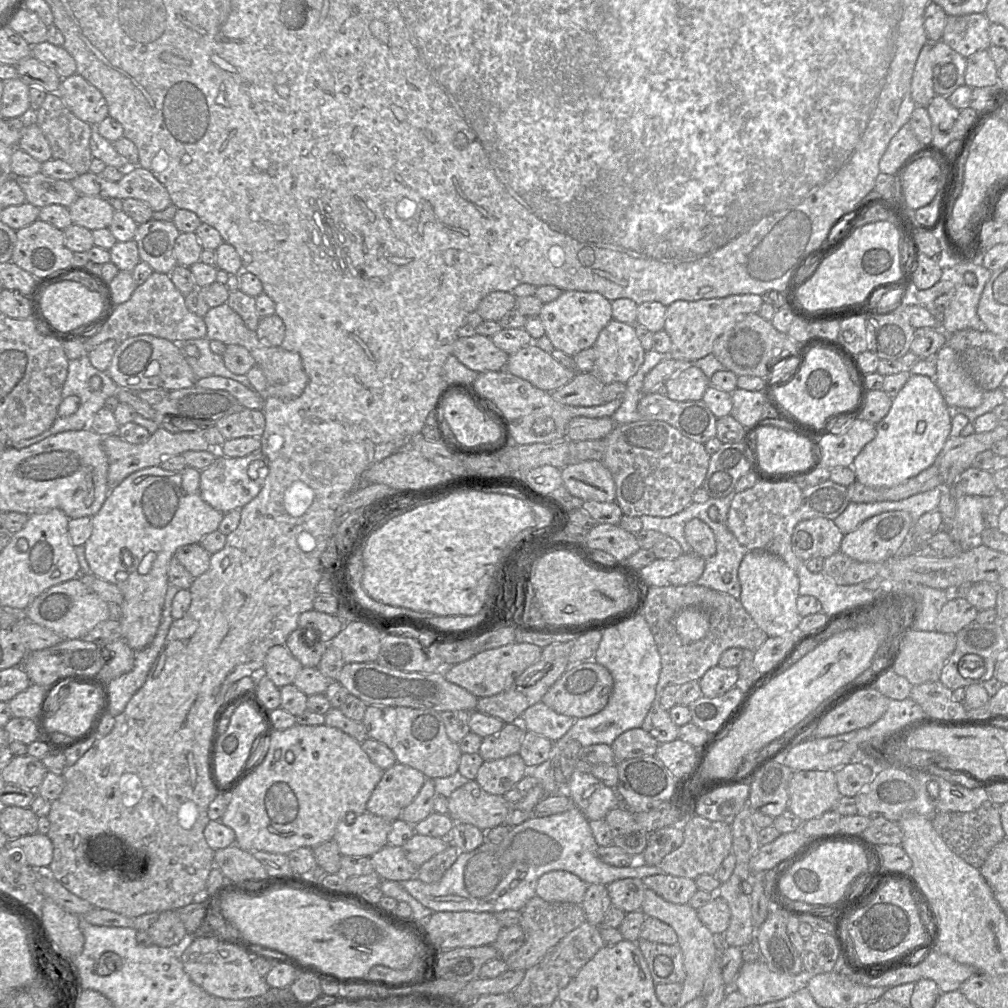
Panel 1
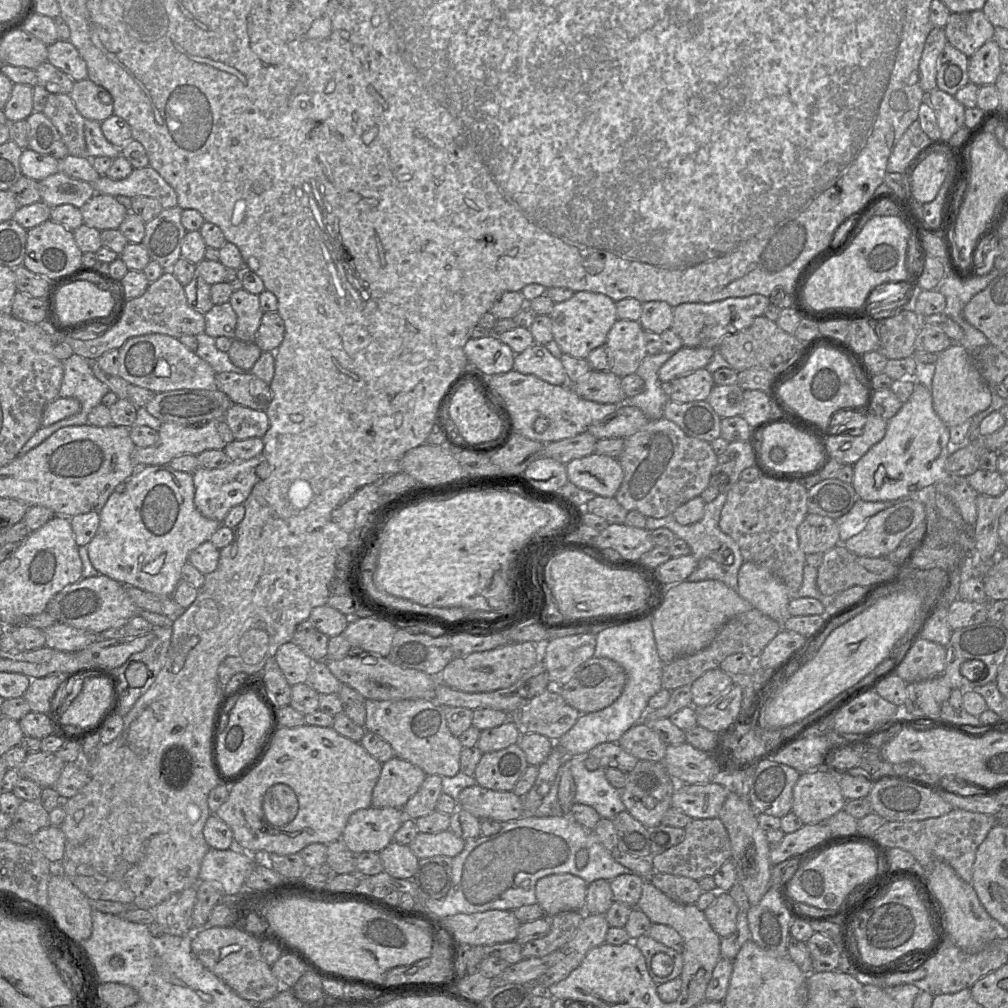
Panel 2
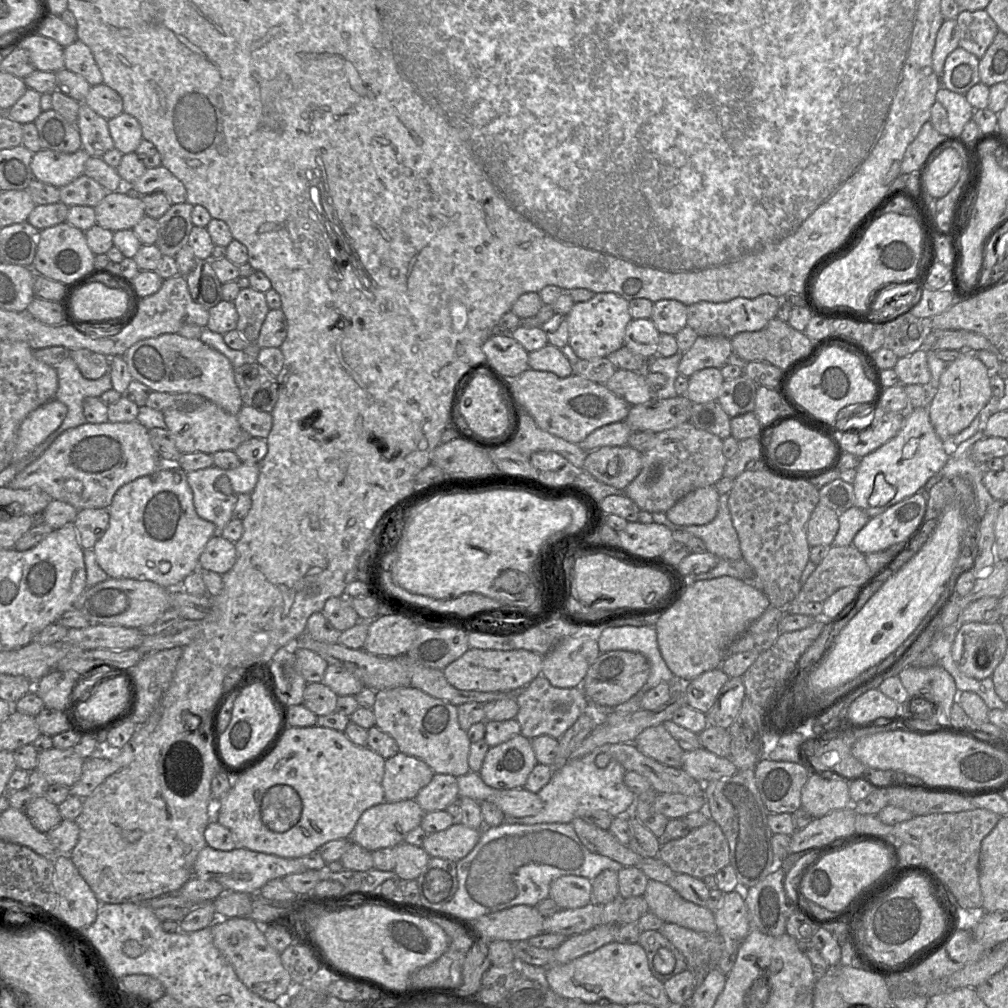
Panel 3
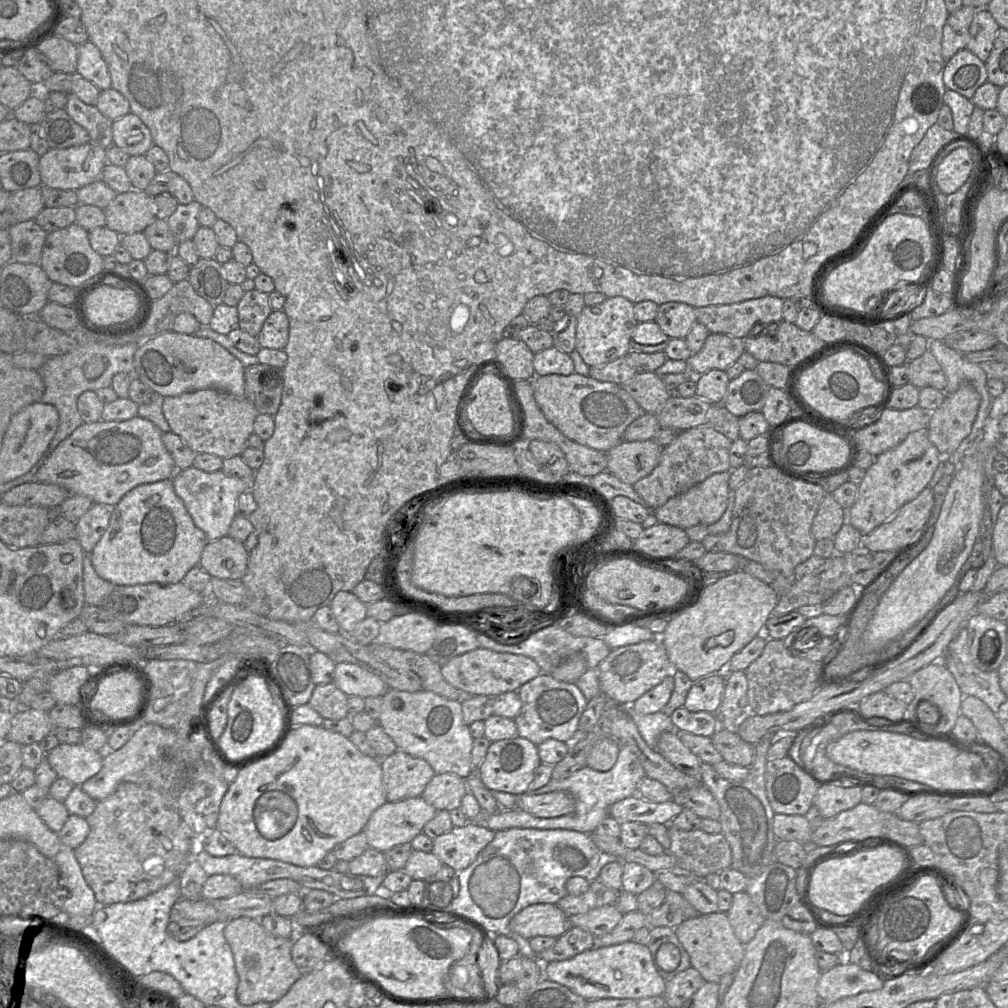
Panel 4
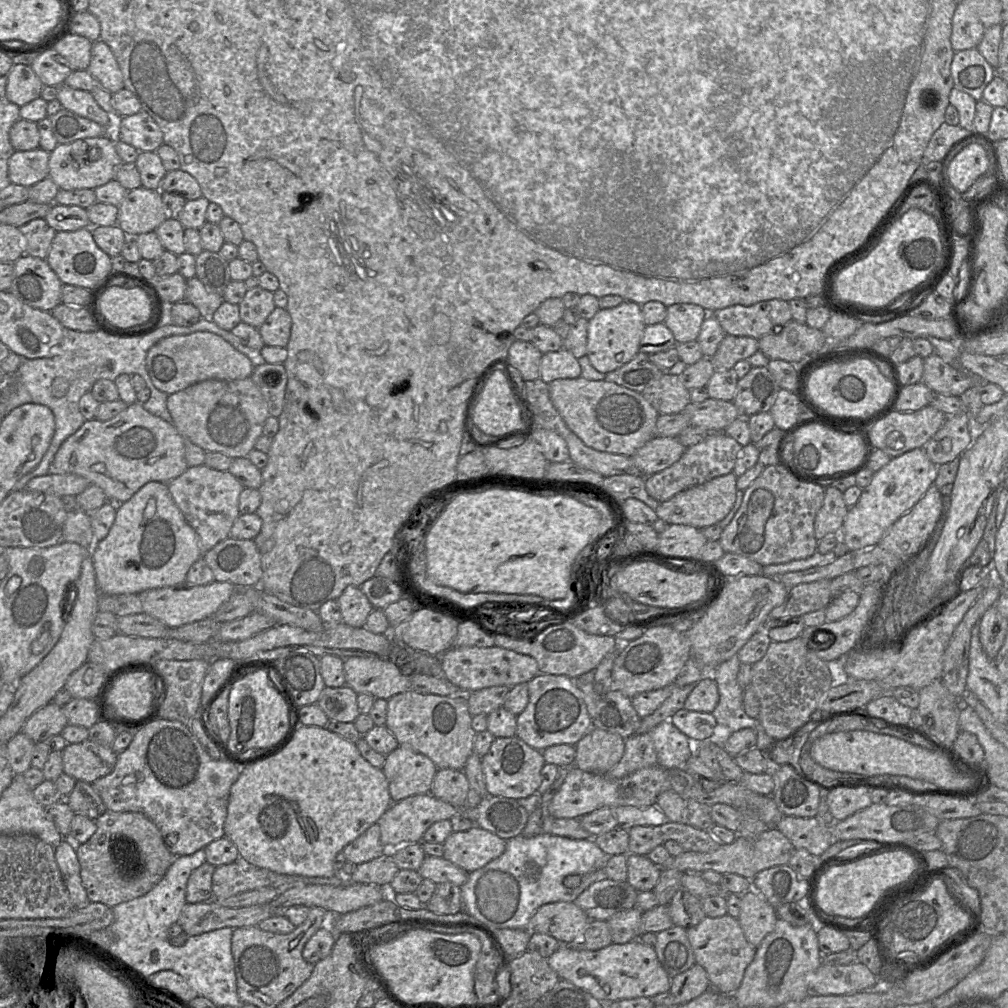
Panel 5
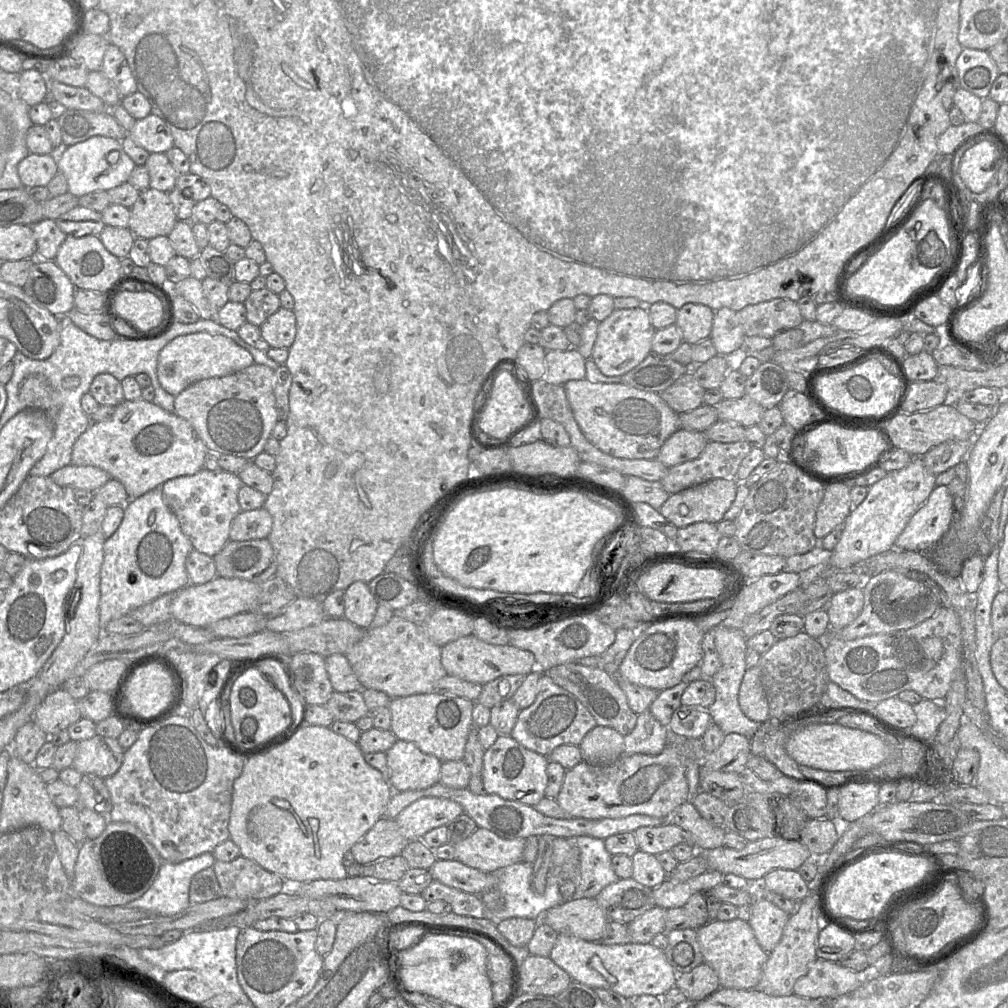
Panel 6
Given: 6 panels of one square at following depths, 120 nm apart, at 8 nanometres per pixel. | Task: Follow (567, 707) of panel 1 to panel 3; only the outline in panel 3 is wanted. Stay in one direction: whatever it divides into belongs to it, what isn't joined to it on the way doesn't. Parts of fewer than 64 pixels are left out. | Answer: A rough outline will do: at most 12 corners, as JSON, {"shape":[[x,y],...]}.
{"shape":[[600,653],[580,688],[613,709],[639,692],[649,675],[644,655]]}

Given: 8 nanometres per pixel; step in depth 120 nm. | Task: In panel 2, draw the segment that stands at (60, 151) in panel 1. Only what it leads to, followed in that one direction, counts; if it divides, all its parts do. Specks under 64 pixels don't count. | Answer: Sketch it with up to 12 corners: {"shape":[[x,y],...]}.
{"shape":[[49,93],[42,111],[68,154],[85,155],[85,118],[69,94]]}

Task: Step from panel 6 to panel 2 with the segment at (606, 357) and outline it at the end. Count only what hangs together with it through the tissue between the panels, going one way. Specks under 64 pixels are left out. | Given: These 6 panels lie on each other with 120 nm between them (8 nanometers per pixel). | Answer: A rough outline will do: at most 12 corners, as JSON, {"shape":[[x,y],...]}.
{"shape":[[580,291],[550,313],[564,354],[586,359],[605,345],[616,302]]}

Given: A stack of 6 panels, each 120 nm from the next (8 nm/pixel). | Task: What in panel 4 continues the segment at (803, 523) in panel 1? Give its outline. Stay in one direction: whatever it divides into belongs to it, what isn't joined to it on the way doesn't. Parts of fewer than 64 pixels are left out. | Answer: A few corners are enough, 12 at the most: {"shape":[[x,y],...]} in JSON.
{"shape":[[826,493],[811,526],[818,541],[833,539],[846,510]]}

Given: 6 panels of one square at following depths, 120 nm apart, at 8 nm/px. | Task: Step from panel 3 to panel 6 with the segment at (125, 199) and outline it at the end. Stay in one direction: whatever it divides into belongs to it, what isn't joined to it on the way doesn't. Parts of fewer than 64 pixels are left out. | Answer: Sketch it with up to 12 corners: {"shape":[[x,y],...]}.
{"shape":[[148,188],[130,208],[136,238],[168,236],[178,222],[168,194]]}

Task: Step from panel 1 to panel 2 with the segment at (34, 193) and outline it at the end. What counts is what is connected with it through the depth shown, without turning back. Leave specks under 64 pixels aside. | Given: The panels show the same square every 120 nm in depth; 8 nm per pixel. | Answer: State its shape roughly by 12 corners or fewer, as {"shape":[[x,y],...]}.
{"shape":[[56,172],[38,181],[50,207],[80,208],[96,192],[93,183]]}

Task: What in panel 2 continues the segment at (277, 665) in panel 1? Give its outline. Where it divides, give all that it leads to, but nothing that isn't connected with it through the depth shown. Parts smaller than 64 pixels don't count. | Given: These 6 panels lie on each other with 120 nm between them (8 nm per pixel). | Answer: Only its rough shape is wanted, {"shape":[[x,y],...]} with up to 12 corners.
{"shape":[[293,642],[274,658],[291,686],[307,682],[314,662]]}

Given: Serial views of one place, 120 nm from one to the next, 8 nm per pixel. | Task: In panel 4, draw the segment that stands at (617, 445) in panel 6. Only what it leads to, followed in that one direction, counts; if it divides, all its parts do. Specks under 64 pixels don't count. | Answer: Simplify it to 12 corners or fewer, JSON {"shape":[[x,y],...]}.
{"shape":[[535,376],[535,400],[571,440],[605,453],[644,413],[622,385]]}

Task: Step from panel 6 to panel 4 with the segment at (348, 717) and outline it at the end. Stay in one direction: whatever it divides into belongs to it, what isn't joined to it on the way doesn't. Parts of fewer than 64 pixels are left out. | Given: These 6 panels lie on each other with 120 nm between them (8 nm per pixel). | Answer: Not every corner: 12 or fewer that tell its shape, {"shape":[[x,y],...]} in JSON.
{"shape":[[316,685],[308,704],[324,719],[349,717],[348,696]]}

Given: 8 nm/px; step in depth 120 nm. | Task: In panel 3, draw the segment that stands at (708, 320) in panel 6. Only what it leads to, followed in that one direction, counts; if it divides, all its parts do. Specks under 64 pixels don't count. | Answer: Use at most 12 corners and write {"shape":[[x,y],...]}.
{"shape":[[678,300],[653,303],[650,318],[660,333],[675,335],[687,325]]}

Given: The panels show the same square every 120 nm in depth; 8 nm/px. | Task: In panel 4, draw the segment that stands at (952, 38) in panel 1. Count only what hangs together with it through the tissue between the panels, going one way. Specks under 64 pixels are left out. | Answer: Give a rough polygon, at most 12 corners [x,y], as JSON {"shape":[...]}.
{"shape":[[987,9],[977,11],[965,48],[985,62],[998,23]]}

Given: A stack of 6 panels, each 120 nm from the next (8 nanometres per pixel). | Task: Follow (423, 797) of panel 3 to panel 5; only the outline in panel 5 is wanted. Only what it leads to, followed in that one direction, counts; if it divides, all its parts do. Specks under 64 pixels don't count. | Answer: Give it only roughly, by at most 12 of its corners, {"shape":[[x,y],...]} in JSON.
{"shape":[[438,769],[430,794],[463,808],[470,785],[463,770]]}

